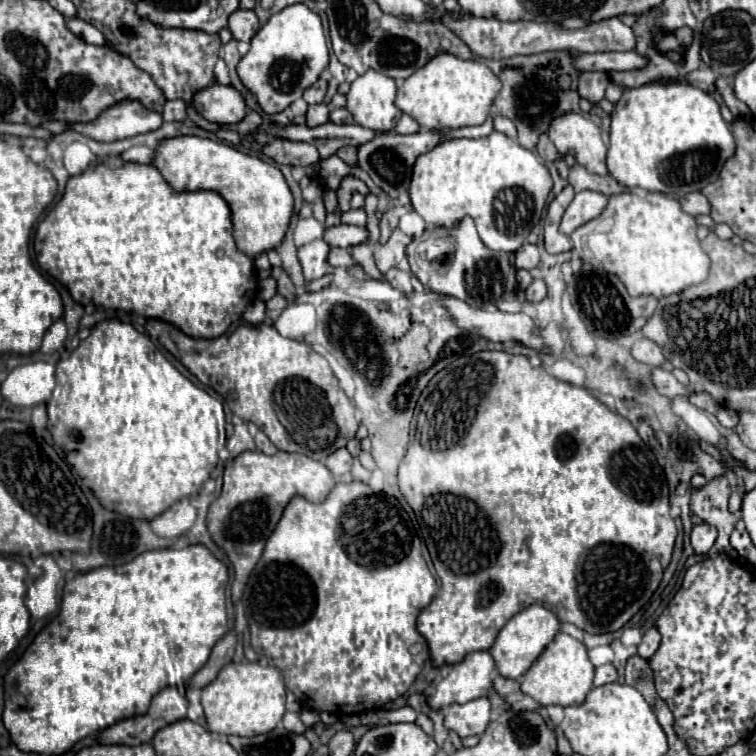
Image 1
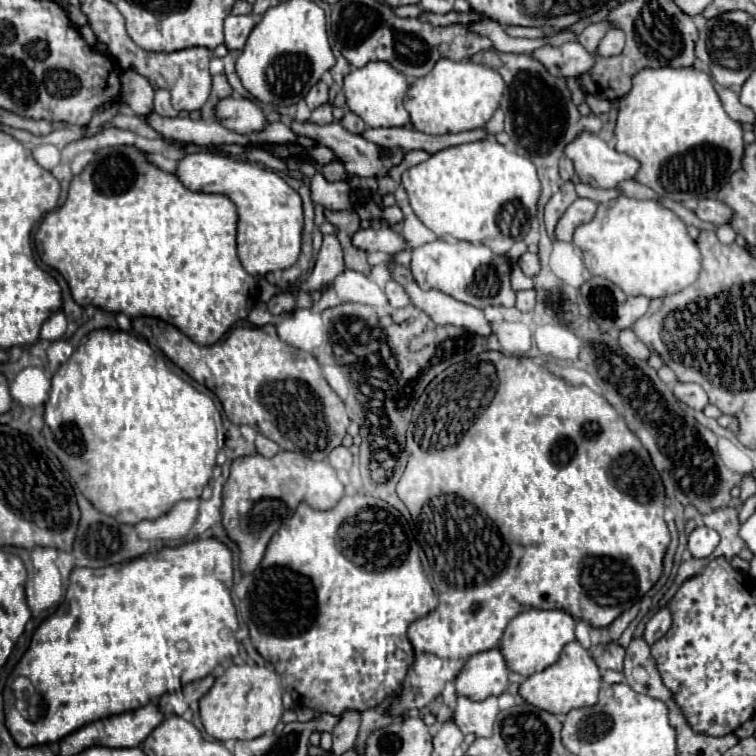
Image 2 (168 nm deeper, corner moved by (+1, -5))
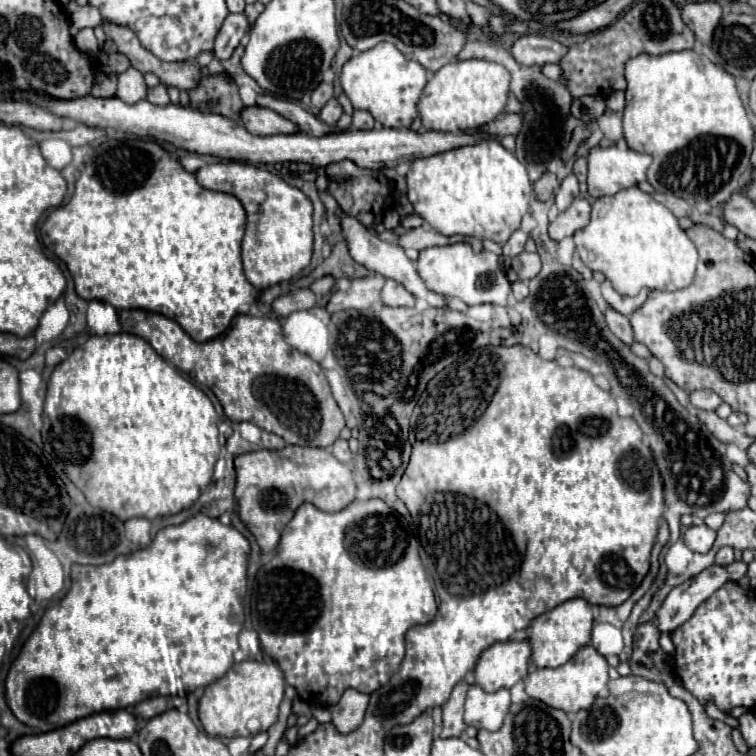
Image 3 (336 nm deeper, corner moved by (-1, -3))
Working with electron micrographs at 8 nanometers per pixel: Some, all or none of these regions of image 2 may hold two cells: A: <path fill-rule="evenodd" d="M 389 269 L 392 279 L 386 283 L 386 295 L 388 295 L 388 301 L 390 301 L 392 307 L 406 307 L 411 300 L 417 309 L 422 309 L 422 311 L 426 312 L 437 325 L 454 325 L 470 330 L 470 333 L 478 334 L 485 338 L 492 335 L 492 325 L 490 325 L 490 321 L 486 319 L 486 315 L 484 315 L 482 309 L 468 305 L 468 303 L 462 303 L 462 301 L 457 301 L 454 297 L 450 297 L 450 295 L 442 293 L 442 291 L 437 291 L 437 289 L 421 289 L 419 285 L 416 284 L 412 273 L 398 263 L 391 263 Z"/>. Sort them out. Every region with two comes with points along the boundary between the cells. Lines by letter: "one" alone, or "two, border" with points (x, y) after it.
A: two, border (392, 279), (401, 286), (410, 299)

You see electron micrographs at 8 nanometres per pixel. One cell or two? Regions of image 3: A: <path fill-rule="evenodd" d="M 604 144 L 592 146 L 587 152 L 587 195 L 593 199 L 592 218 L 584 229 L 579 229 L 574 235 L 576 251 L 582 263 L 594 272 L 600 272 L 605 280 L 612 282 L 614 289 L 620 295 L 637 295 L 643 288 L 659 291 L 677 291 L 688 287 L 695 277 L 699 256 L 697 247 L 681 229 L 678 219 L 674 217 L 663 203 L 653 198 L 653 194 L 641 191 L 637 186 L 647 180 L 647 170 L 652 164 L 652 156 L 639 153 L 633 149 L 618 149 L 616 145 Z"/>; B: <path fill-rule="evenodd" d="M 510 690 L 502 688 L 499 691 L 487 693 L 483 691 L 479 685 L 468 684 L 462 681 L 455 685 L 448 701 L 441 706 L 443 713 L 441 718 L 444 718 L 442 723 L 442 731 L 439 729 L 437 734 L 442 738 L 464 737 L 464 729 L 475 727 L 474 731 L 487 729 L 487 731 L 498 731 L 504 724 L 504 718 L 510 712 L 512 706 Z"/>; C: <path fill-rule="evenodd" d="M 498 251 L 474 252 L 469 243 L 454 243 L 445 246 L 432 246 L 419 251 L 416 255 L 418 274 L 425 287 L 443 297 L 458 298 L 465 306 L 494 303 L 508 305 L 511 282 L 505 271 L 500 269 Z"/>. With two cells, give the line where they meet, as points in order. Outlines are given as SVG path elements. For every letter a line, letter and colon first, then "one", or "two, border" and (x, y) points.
A: two, border (636, 186), (625, 188), (610, 195), (600, 196), (594, 200)
B: two, border (471, 685), (465, 694), (463, 713), (463, 721), (469, 727)
C: one

